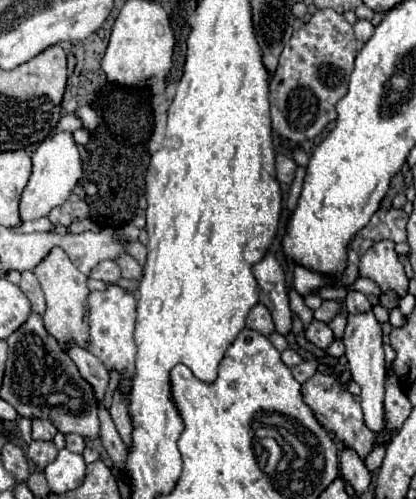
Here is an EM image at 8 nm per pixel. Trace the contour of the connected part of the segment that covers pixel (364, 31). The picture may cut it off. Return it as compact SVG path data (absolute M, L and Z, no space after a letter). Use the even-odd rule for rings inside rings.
M358 20L358 22L354 24L354 32L356 32L356 38L358 38L358 40L366 42L366 40L370 40L370 36L374 34L374 26L370 24L369 20Z

